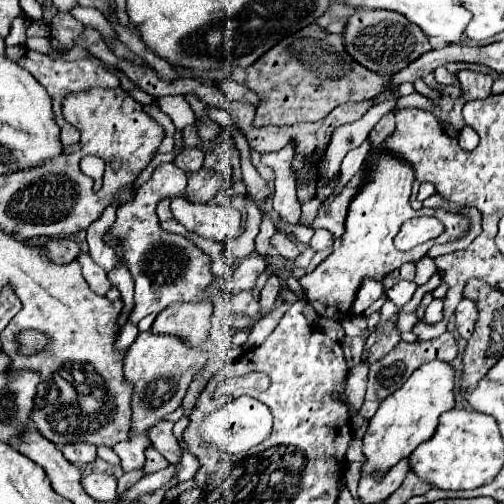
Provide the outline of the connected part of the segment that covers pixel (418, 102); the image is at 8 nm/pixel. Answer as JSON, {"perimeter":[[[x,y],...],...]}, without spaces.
{"perimeter":[[[412,93],[408,97],[400,97],[397,99],[396,109],[405,107],[420,107],[420,109],[430,109],[430,101],[418,93]]]}

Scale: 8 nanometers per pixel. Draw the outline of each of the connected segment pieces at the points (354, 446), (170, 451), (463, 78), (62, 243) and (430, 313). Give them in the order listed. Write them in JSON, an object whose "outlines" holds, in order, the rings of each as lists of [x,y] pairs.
{"outlines":[[[[354,437],[349,444],[346,451],[346,460],[348,463],[355,461],[364,461],[364,455],[362,455],[362,439]]],[[[170,421],[156,423],[150,429],[150,441],[152,441],[154,449],[158,449],[170,463],[176,463],[176,461],[180,461],[182,453],[178,449],[176,437],[172,435],[172,427],[174,427],[174,423],[170,423]]],[[[462,71],[458,75],[458,87],[462,91],[464,101],[474,101],[474,99],[486,99],[490,95],[492,87],[492,77],[474,73],[474,71]]],[[[64,237],[64,239],[50,239],[48,243],[44,243],[48,255],[52,257],[54,263],[70,263],[78,257],[80,253],[80,245],[74,243],[72,239]]],[[[433,299],[427,307],[423,321],[428,324],[439,322],[443,317],[444,299]]]]}

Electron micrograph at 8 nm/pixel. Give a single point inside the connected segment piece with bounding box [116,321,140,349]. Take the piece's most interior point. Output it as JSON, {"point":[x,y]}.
{"point":[129,332]}

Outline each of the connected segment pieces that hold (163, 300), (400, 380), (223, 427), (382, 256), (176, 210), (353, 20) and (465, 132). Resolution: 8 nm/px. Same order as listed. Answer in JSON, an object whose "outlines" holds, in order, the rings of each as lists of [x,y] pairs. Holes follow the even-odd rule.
{"outlines":[[[[164,163],[156,167],[152,177],[138,187],[136,197],[116,211],[116,223],[110,227],[110,231],[104,233],[106,243],[112,245],[120,241],[126,265],[134,279],[136,307],[130,315],[132,323],[138,323],[150,313],[160,313],[164,307],[168,307],[174,301],[202,299],[204,289],[212,283],[210,257],[186,237],[168,233],[158,223],[156,205],[166,197],[168,199],[178,197],[180,193],[178,189],[186,189],[186,181],[188,175],[182,169],[178,169],[174,163]]],[[[442,333],[438,339],[430,339],[430,341],[416,341],[416,343],[404,343],[400,341],[386,357],[382,357],[380,361],[372,363],[368,369],[368,385],[366,385],[366,397],[364,397],[364,405],[360,409],[360,415],[364,419],[370,419],[378,405],[388,397],[392,395],[396,389],[400,389],[404,385],[404,381],[424,363],[428,361],[434,361],[434,359],[440,359],[440,361],[446,361],[450,363],[458,353],[458,347],[456,347],[456,341],[454,341],[454,335],[452,333]]],[[[242,395],[242,397],[234,399],[232,403],[224,405],[218,413],[212,413],[210,417],[206,417],[200,431],[204,433],[204,439],[214,443],[218,449],[228,451],[228,453],[240,453],[240,451],[252,449],[254,445],[262,443],[270,435],[272,413],[264,403],[260,403],[248,395]]],[[[394,113],[384,115],[378,125],[372,129],[370,139],[372,139],[372,149],[368,153],[370,161],[370,175],[366,185],[360,189],[360,193],[352,199],[350,203],[350,213],[346,217],[346,231],[342,235],[342,245],[332,251],[330,257],[326,257],[312,273],[306,273],[300,277],[300,287],[304,289],[308,303],[314,307],[314,311],[326,319],[342,321],[344,317],[350,315],[354,295],[358,287],[362,285],[362,279],[378,279],[382,281],[390,271],[398,269],[404,263],[416,263],[422,259],[432,245],[444,245],[456,239],[462,239],[468,229],[470,229],[470,219],[464,217],[462,213],[452,213],[446,209],[422,208],[422,211],[414,211],[410,207],[410,189],[414,181],[414,169],[404,163],[398,157],[392,157],[390,153],[380,153],[378,145],[384,143],[390,135],[394,133]],[[432,215],[438,218],[444,225],[446,231],[432,239],[426,241],[410,251],[398,251],[394,247],[394,237],[400,231],[404,221],[410,221],[414,217],[426,217]]],[[[172,199],[172,213],[178,223],[188,231],[214,239],[222,245],[230,243],[242,233],[242,215],[234,207],[220,205],[194,205],[186,199]]],[[[358,9],[354,15],[346,19],[346,29],[342,31],[342,35],[344,49],[356,63],[386,77],[396,75],[404,67],[408,67],[410,61],[416,61],[420,55],[430,51],[428,37],[420,31],[420,27],[416,27],[406,17],[394,11]]],[[[464,125],[460,131],[458,131],[458,143],[460,143],[460,147],[462,149],[474,149],[476,145],[478,145],[478,135],[476,135],[476,131],[472,129],[472,127],[468,127],[468,125]]]]}

